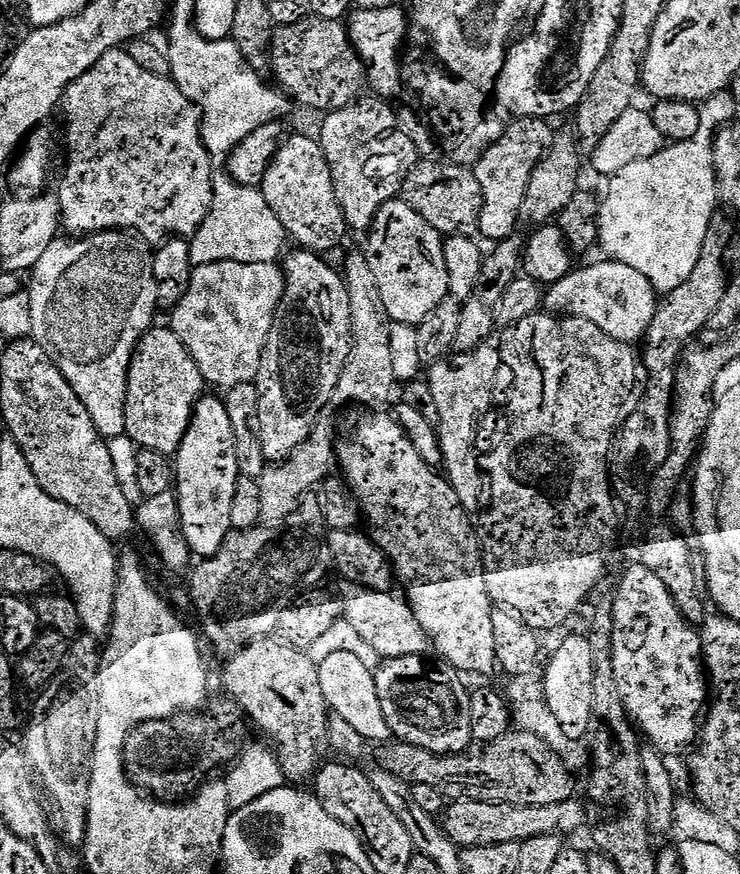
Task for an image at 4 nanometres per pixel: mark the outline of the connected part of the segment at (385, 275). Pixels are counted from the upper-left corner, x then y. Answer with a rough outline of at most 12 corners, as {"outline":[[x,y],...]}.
{"outline":[[402,198],[366,255],[384,312],[419,326],[450,296],[444,240]]}

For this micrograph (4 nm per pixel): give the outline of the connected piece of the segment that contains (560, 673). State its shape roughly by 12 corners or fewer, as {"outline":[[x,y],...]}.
{"outline":[[587,635],[566,637],[543,665],[545,702],[568,739],[594,724]]}

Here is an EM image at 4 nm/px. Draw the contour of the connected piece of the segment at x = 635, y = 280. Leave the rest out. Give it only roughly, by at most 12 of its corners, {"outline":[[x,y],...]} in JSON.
{"outline":[[611,258],[547,285],[543,307],[643,341],[654,285]]}

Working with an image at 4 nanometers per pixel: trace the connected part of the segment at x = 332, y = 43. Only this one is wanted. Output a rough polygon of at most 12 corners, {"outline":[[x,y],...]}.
{"outline":[[315,14],[273,31],[270,72],[319,114],[366,84],[339,20]]}

